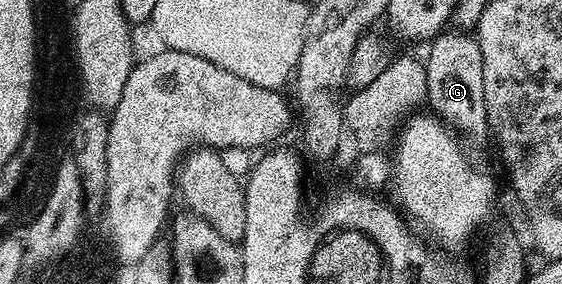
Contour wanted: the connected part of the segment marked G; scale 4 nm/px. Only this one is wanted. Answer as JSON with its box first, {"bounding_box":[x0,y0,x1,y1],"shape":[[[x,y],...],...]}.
{"bounding_box":[424,32,489,138],"shape":[[[448,32],[433,37],[427,46],[428,57],[424,61],[428,88],[426,105],[457,134],[465,138],[480,137],[489,132],[486,99],[482,95],[482,51],[471,32]]]}

